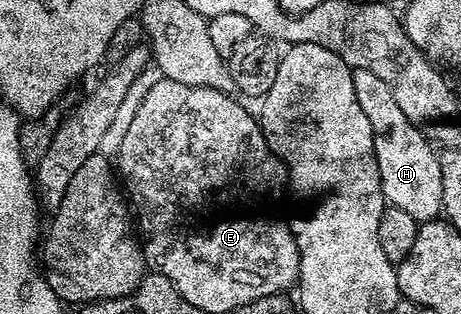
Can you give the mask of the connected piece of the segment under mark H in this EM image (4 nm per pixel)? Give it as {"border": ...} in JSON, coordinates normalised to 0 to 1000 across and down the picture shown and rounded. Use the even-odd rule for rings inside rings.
{"border":[[[772,220],[766,226],[766,296],[770,322],[779,328],[779,347],[787,354],[796,385],[803,389],[809,427],[809,500],[818,529],[818,570],[826,583],[826,621],[842,656],[857,666],[874,666],[911,717],[935,697],[946,697],[959,682],[957,643],[961,640],[961,576],[952,551],[948,494],[931,471],[926,446],[913,433],[915,408],[902,392],[883,385],[874,347],[866,347],[857,315],[848,309],[848,290],[813,232],[796,232],[796,220]]]}

